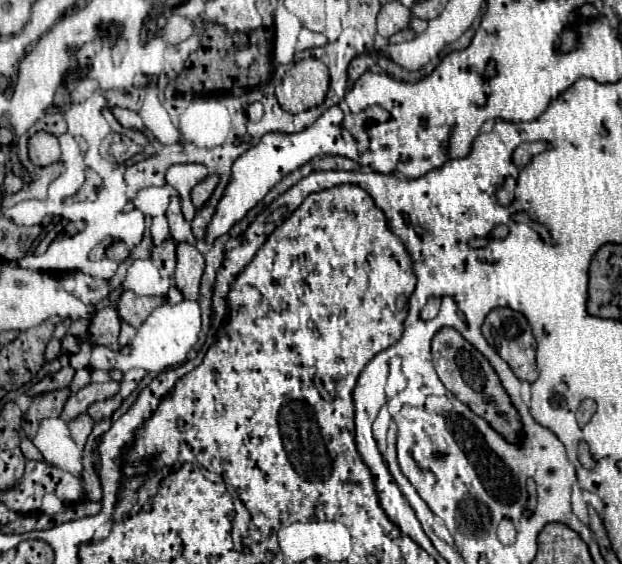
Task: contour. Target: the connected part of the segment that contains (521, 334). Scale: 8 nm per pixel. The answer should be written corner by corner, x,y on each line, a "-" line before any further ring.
497,307
493,309
485,323
483,323
483,335
487,339
487,343
491,347
495,347
495,351
501,355
503,361
507,361
507,365
511,367
511,371
521,379
521,381
529,381
533,383
539,373
537,373
537,365
535,365
535,339
531,333
531,327
527,323
527,319
523,317
523,313
513,311
509,307

